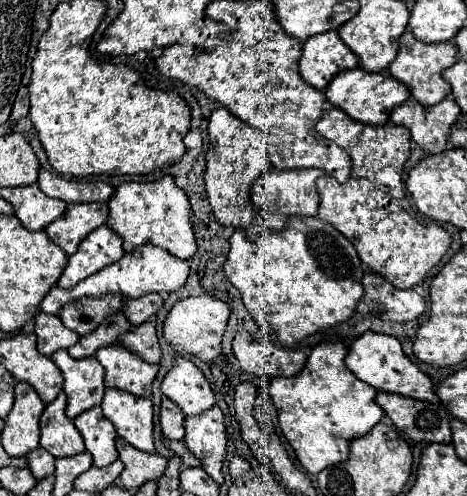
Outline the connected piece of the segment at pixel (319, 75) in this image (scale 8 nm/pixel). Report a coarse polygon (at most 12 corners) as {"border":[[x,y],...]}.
{"border":[[336,31],[304,43],[300,75],[324,91],[358,57]]}

